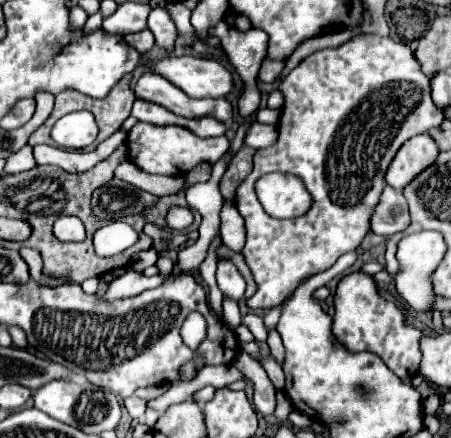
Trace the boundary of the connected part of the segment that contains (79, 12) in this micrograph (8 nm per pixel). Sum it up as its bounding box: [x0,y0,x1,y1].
[70,6,86,30]

